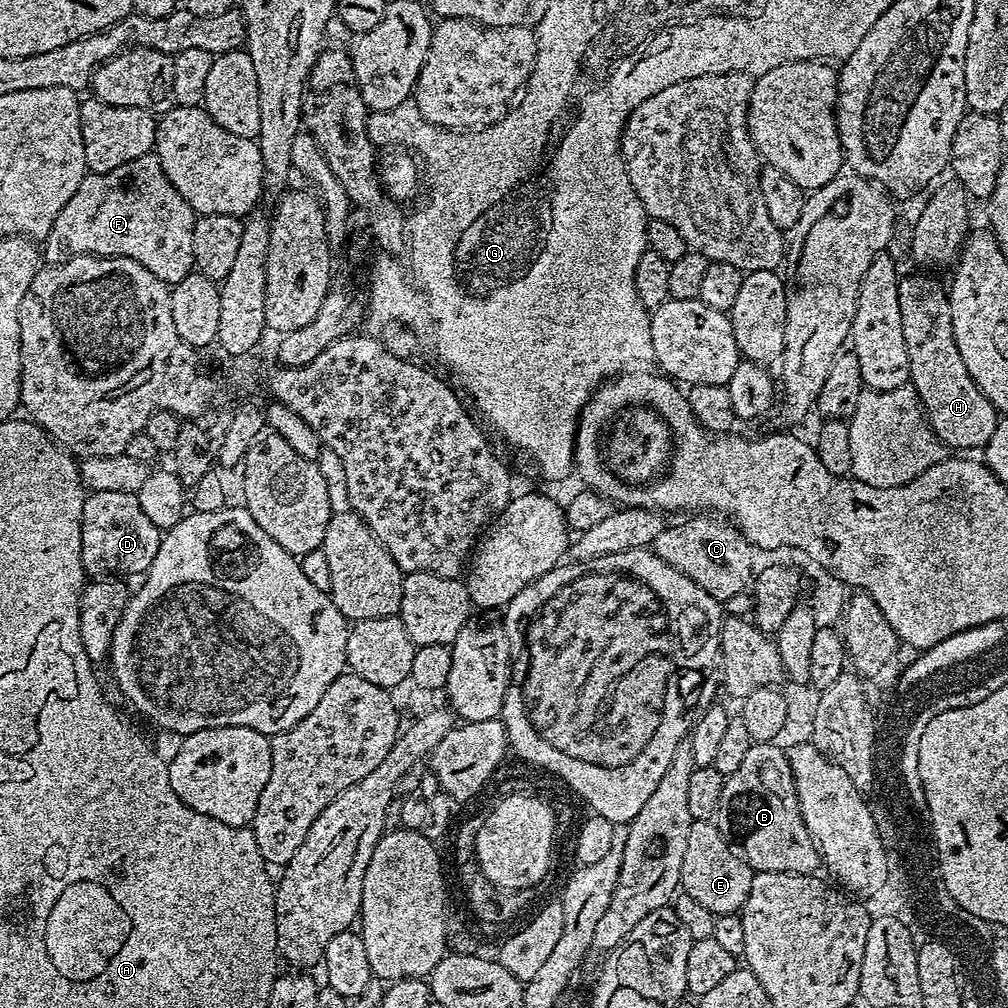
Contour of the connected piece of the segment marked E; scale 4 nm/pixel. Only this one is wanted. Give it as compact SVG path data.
M693 820L690 838L686 838L686 855L682 857L680 888L683 895L694 898L716 917L739 913L750 894L753 875L743 855L733 847L728 837L720 833L712 820Z

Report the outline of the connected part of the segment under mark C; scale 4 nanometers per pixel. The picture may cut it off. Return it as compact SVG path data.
M692 514L681 520L684 520L681 524L665 526L662 534L654 538L651 551L662 558L662 562L674 566L674 570L686 574L686 578L706 590L710 598L727 602L734 594L745 591L754 579L757 553L740 529L731 520L716 514Z

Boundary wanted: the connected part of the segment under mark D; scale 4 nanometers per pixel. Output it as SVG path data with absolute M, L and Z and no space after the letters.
M102 490L88 492L82 506L82 566L85 573L92 578L104 578L109 574L124 574L120 572L147 573L152 565L152 559L158 554L158 546L162 539L161 529L146 518L136 493L122 490Z

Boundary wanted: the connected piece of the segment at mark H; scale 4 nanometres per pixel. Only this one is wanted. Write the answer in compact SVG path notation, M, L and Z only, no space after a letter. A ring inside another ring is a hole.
M901 275L898 282L898 306L902 309L902 334L906 338L906 350L910 358L908 379L918 394L920 405L924 407L929 426L943 442L945 449L983 449L994 434L998 413L990 398L982 394L974 378L970 378L970 370L966 370L966 362L962 362L962 354L958 354L958 346L954 342L954 322L950 314L950 302L945 285L940 285L938 281L931 280L928 276Z

